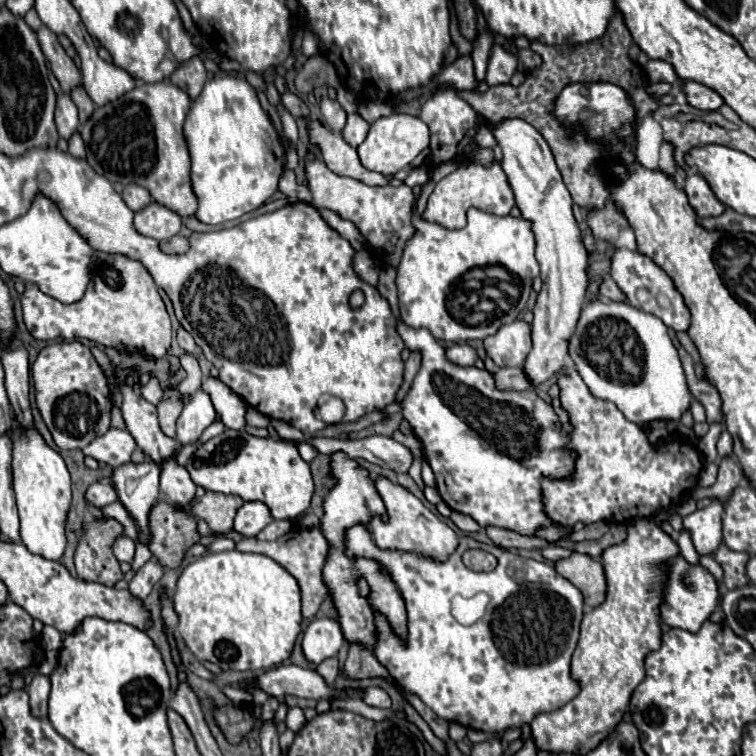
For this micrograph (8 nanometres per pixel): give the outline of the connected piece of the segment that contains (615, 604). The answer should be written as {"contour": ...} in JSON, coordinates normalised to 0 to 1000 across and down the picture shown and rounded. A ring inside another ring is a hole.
{"contour":[[[847,687],[831,694],[831,713],[820,721],[810,721],[799,729],[799,758],[804,769],[804,784],[802,795],[780,808],[775,808],[770,827],[767,827],[767,848],[757,866],[757,882],[754,890],[759,901],[767,906],[767,917],[751,927],[743,938],[714,943],[701,956],[704,975],[712,991],[725,993],[730,999],[738,996],[778,996],[786,991],[796,978],[802,978],[815,959],[823,954],[823,946],[828,943],[833,933],[833,922],[839,911],[849,903],[854,896],[852,888],[852,869],[873,856],[873,813],[870,800],[876,795],[876,779],[884,758],[881,742],[897,734],[897,721],[884,710],[862,687]]]}

